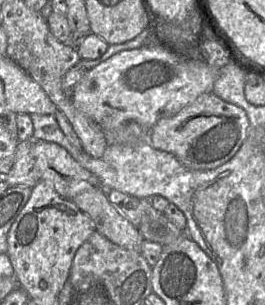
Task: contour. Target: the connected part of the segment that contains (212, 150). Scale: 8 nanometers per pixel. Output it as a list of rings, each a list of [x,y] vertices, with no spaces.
[[[214,93],[203,94],[170,118],[159,120],[150,130],[148,143],[174,155],[189,169],[215,169],[230,160],[245,141],[249,128],[247,113]]]

